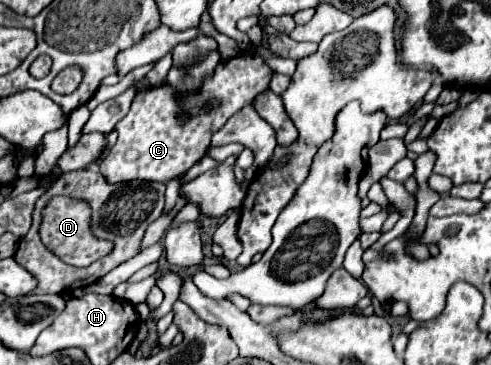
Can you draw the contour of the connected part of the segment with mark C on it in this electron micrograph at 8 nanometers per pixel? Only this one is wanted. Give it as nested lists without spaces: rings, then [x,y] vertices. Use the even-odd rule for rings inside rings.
[[[249,46],[233,58],[221,60],[215,72],[203,78],[203,86],[195,94],[181,98],[183,106],[179,106],[179,98],[171,92],[167,82],[141,90],[135,96],[129,114],[115,126],[117,144],[101,162],[101,176],[105,176],[109,184],[127,180],[169,182],[187,172],[207,154],[213,134],[221,130],[235,112],[251,106],[253,100],[269,88],[273,74],[267,60]]]

